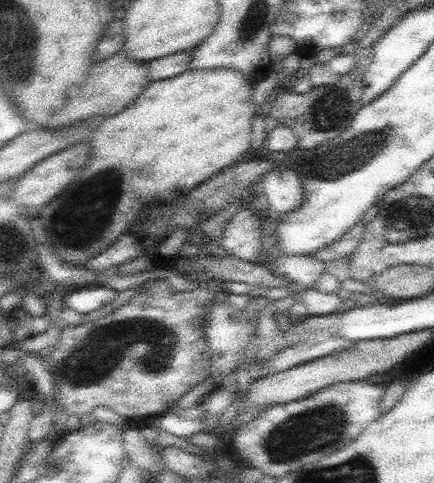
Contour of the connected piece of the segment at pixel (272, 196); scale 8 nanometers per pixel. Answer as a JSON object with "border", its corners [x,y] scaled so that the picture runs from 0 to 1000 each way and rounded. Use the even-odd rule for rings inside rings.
{"border":[[[645,335],[620,354],[601,377],[608,389],[604,414],[624,435],[650,443],[677,439],[696,422],[696,369],[687,354],[647,346]]]}

